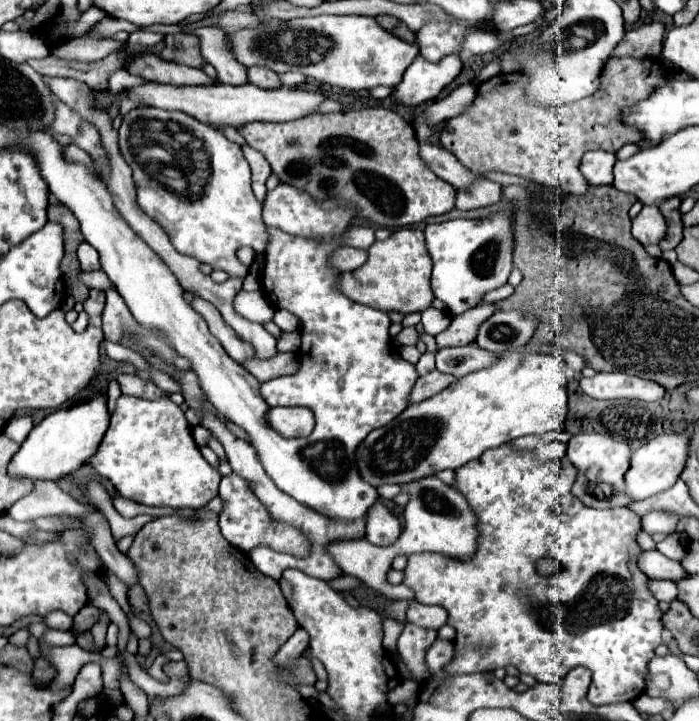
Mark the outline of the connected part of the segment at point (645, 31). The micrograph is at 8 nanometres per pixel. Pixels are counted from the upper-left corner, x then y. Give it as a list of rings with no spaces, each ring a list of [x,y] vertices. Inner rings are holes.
[[[650,22],[638,30],[626,32],[626,36],[616,44],[612,56],[634,56],[634,58],[656,58],[662,52],[664,24]]]

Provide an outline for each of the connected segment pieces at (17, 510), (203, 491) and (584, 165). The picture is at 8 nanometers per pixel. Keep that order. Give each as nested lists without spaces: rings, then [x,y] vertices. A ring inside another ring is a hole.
[[[36,482],[34,490],[20,498],[8,514],[14,520],[30,522],[38,516],[50,516],[50,514],[70,514],[70,516],[82,516],[88,514],[90,506],[80,504],[66,492],[62,492],[54,482]]]
[[[120,396],[116,402],[116,410],[110,418],[110,428],[106,430],[98,452],[88,462],[98,474],[108,478],[114,484],[116,492],[124,498],[146,506],[170,506],[174,510],[204,508],[218,494],[218,484],[222,478],[218,468],[210,466],[198,452],[184,412],[168,396],[154,402],[134,396]]]
[[[590,150],[582,156],[580,162],[580,172],[592,186],[602,186],[602,184],[612,184],[612,166],[616,158],[610,152],[602,150]]]

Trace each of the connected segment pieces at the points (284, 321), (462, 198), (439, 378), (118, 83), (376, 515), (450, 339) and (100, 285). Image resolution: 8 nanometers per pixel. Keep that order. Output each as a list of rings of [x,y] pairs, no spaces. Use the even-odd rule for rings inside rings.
[[[278,309],[273,318],[273,322],[282,330],[292,332],[299,330],[300,321],[292,313],[284,309]]]
[[[478,177],[474,186],[466,190],[457,190],[456,208],[458,210],[474,210],[480,206],[490,206],[501,200],[500,184]]]
[[[432,370],[424,376],[420,376],[412,388],[412,394],[410,394],[410,402],[422,402],[434,394],[438,394],[442,388],[448,388],[456,382],[458,378],[450,376],[450,374],[442,374],[438,370]]]
[[[116,70],[112,76],[110,76],[110,80],[108,80],[108,90],[110,92],[122,92],[122,88],[130,88],[130,86],[136,86],[136,84],[144,84],[146,80],[140,80],[138,76],[132,76],[132,74],[128,74],[126,70]]]
[[[376,502],[368,510],[366,522],[366,540],[376,546],[390,546],[398,540],[402,531],[401,523],[395,514],[392,514],[384,504]]]
[[[478,304],[464,314],[458,314],[452,318],[450,326],[436,336],[438,348],[452,348],[452,346],[468,346],[476,340],[478,326],[484,318],[490,318],[490,314],[496,310],[494,304]]]
[[[102,270],[93,271],[93,272],[83,271],[80,273],[78,278],[89,289],[99,289],[102,291],[106,291],[114,287],[112,282],[109,280],[108,276]]]

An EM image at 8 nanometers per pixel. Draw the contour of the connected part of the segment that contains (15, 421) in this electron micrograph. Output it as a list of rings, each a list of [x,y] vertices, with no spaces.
[[[22,416],[22,418],[12,418],[6,428],[4,428],[4,434],[8,434],[14,442],[24,442],[28,432],[32,430],[32,418],[30,416]]]

